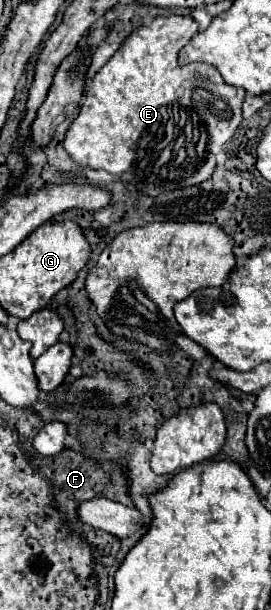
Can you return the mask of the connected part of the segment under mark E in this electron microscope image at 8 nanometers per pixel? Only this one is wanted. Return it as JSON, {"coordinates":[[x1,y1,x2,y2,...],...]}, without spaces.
{"coordinates":[[159,16,149,26,137,28,127,42,95,74,79,116,69,126,63,148,81,168,107,170,123,182,137,184,147,196,159,196,177,188,197,186,209,180,217,166,217,154,239,128,245,90,229,86,221,74,203,62,179,66,179,50,197,34,199,24,191,16]]}

